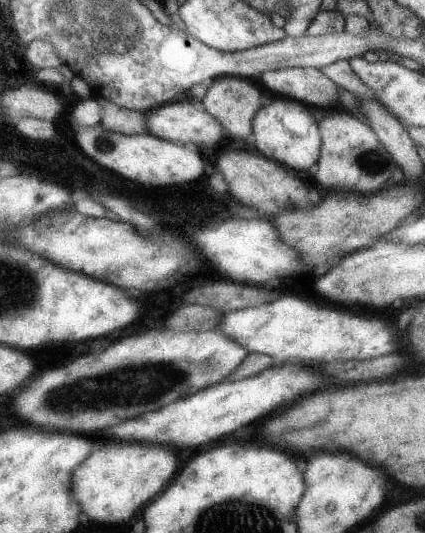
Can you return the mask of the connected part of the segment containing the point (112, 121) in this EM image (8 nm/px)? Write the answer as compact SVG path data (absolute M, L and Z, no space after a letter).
M97 98L102 109L102 117L99 124L112 133L121 133L124 135L138 135L146 132L146 121L144 114L129 110L104 99Z

